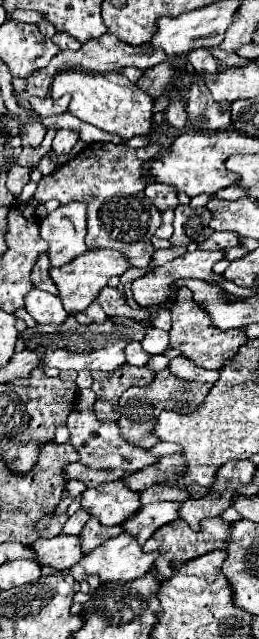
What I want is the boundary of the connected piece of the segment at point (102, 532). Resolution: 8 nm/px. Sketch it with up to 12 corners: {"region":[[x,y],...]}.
{"region":[[89,519],[79,535],[83,553],[89,553],[123,529],[103,527]]}

